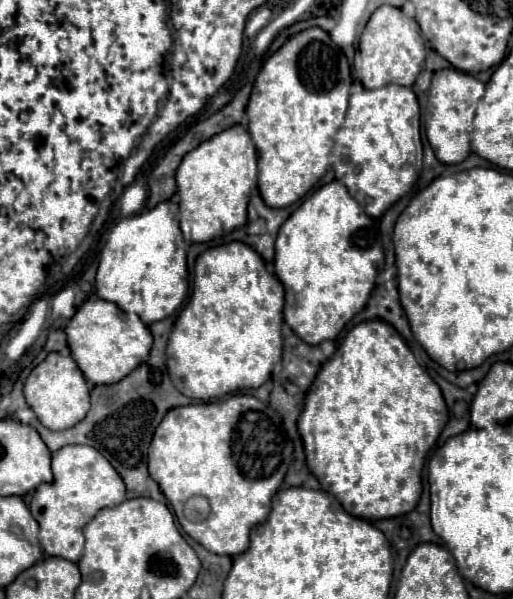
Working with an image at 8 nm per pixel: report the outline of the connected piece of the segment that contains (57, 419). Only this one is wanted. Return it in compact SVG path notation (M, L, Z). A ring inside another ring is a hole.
M50 352L44 362L40 362L28 376L24 384L24 396L28 406L34 410L38 420L48 430L68 430L76 426L90 410L90 390L88 384L78 370L72 356L64 356L58 352Z

